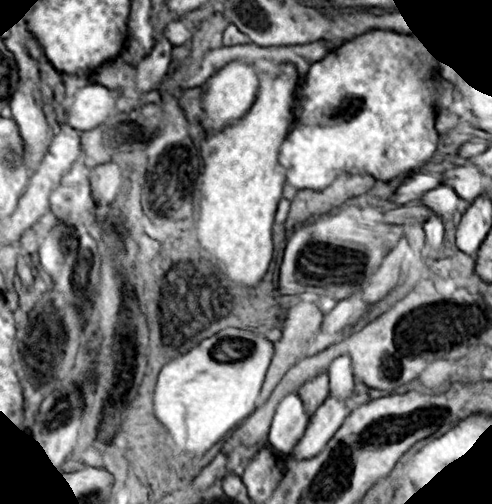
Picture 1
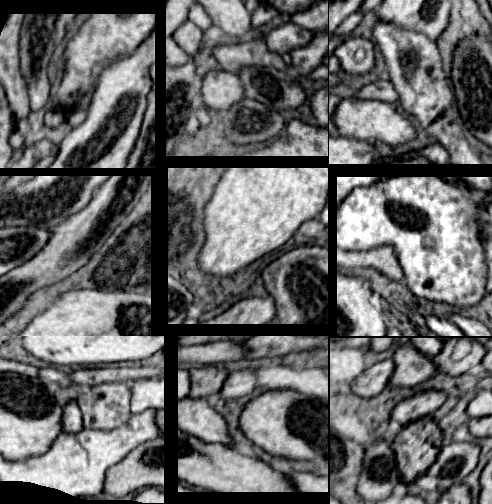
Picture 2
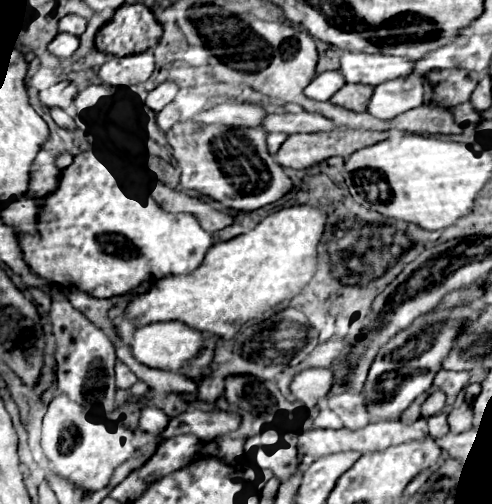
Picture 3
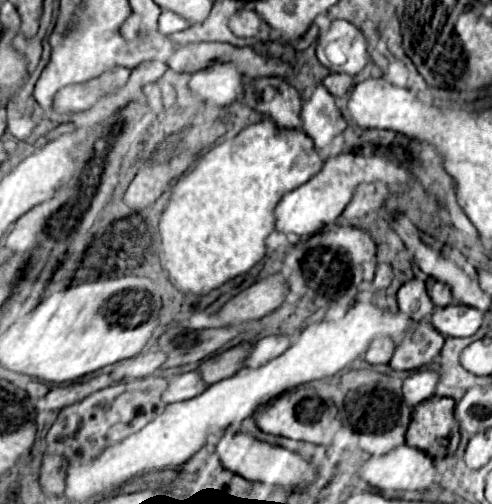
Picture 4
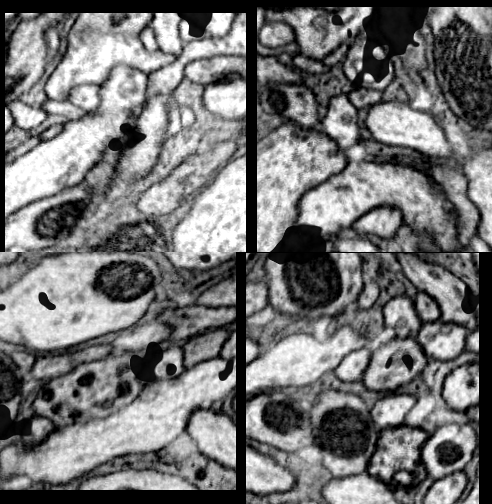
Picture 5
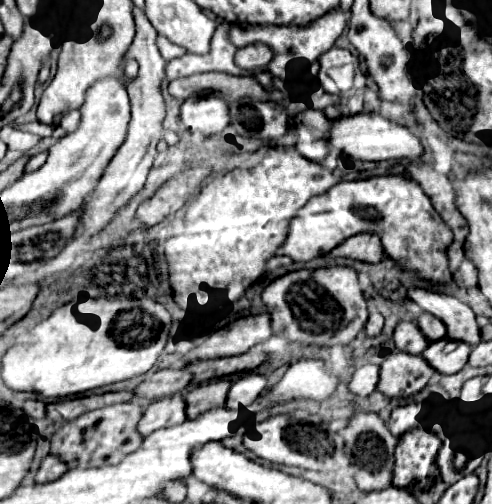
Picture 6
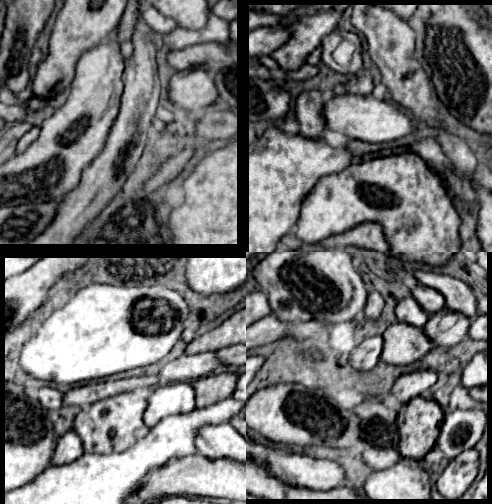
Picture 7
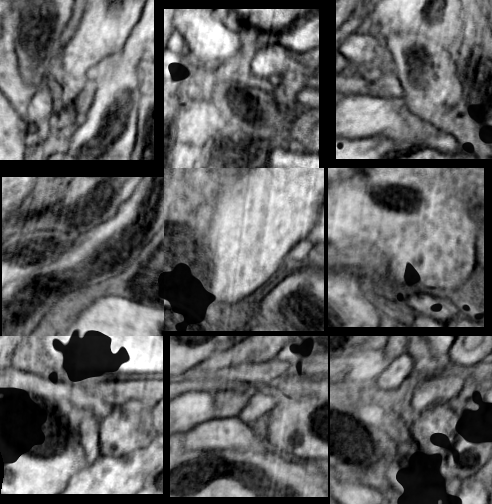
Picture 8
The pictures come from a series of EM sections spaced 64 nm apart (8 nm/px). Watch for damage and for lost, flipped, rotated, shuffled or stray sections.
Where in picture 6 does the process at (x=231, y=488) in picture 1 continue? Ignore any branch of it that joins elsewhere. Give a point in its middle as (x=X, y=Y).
(x=52, y=469)

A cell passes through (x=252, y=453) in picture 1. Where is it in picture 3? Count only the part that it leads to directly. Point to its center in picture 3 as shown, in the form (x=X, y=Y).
(x=464, y=113)

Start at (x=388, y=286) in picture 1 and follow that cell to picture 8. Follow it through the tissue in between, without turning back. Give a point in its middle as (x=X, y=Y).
(x=316, y=364)

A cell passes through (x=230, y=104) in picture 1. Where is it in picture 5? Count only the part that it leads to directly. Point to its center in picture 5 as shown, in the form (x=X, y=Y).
(x=395, y=124)

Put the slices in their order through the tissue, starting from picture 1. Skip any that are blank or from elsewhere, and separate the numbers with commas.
1, 3, 8, 2, 7, 6, 5, 4

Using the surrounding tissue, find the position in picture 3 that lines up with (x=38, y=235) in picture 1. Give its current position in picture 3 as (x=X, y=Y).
(x=401, y=410)

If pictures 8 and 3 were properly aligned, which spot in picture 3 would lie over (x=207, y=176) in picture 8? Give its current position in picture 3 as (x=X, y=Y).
(x=310, y=320)

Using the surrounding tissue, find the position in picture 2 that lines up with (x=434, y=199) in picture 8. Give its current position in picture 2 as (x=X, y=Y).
(x=447, y=225)

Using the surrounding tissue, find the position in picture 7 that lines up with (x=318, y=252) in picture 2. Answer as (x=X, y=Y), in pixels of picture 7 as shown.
(x=293, y=253)

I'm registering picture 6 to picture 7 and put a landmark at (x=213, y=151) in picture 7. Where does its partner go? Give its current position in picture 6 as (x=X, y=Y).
(x=217, y=180)

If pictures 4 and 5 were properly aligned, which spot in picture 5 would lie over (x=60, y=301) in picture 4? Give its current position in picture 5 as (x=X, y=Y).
(x=45, y=267)

